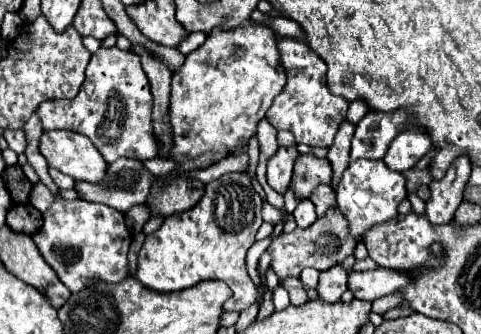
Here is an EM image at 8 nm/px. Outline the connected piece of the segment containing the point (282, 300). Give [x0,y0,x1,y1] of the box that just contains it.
[272,286,290,312]

